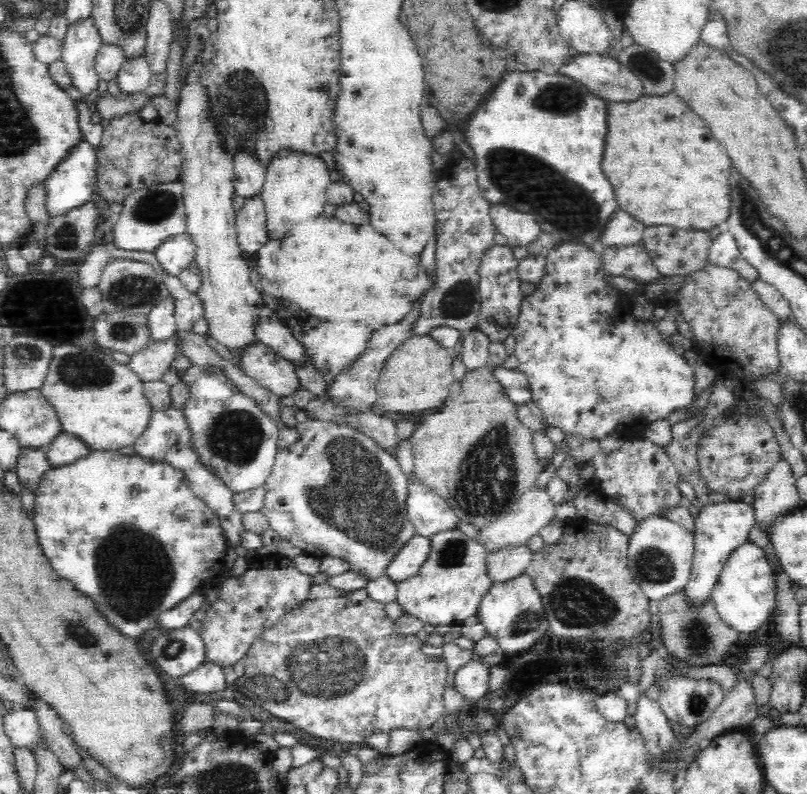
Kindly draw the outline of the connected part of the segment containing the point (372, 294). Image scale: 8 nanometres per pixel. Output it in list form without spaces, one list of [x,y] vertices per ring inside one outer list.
[[[318,215],[294,225],[281,242],[276,280],[286,300],[297,310],[321,321],[354,320],[374,331],[397,325],[414,312],[415,306],[430,288],[430,279],[424,266],[420,264],[420,258],[402,252],[401,247],[396,248],[394,244],[370,222],[352,226],[340,224],[335,216],[324,218]]]

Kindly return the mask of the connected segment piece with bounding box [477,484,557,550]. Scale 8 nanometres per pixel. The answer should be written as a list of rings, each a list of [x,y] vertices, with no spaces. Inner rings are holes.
[[[534,484],[516,500],[510,511],[500,515],[492,526],[481,528],[481,535],[477,540],[489,550],[496,550],[504,545],[522,546],[533,536],[539,535],[542,528],[556,519],[556,508],[552,497],[548,495],[548,485],[546,488],[540,488],[538,484]]]

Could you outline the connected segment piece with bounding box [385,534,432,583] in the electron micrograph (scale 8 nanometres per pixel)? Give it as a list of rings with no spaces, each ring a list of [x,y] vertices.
[[[416,534],[406,545],[402,545],[385,572],[398,583],[414,576],[428,560],[431,548],[432,541],[429,537]]]

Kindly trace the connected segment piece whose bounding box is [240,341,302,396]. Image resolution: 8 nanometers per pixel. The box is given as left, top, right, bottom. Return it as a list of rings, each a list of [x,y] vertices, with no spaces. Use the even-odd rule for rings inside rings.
[[[261,341],[242,353],[240,365],[244,372],[276,396],[293,396],[302,387],[296,366]]]

